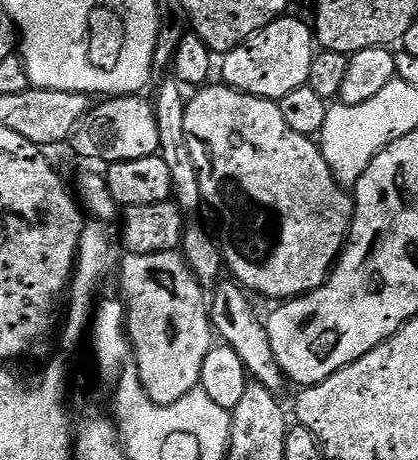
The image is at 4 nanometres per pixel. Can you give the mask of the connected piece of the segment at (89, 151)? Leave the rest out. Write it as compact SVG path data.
M139 94L111 96L92 105L77 124L74 134L69 139L72 146L83 158L92 158L95 162L110 164L125 160L154 158L159 153L159 133L155 108Z

